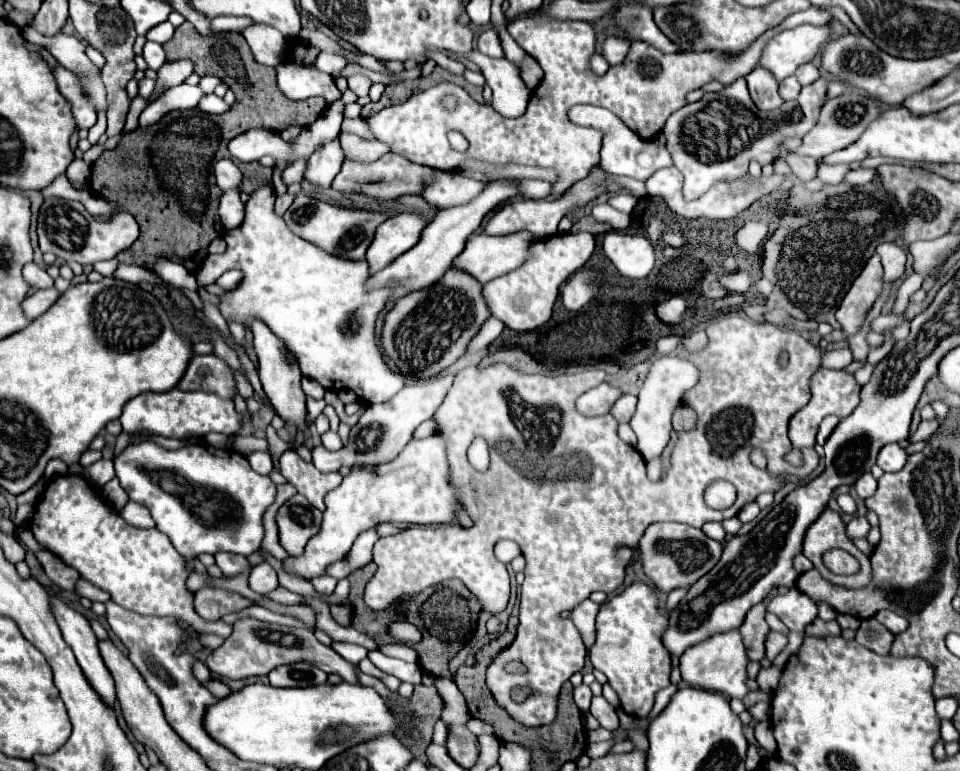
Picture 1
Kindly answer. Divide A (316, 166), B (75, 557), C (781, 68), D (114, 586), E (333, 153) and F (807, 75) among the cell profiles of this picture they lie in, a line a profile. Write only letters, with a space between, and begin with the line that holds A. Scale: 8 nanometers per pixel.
A E
B D
C
F

